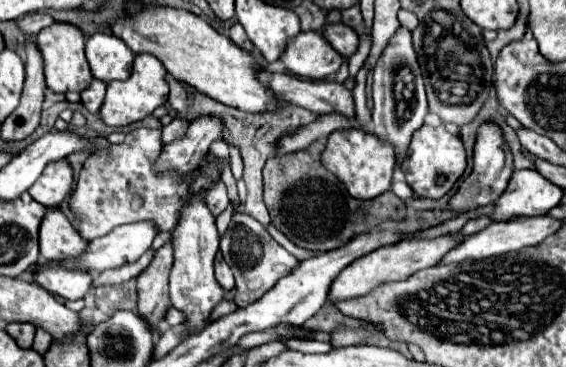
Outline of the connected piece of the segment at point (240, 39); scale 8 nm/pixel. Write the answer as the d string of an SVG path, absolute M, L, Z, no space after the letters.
M233 23L233 25L231 25L229 37L231 37L231 41L233 41L235 45L239 45L241 49L245 49L245 51L251 51L251 49L253 49L251 41L247 41L247 35L243 33L243 27L241 27L239 23Z

